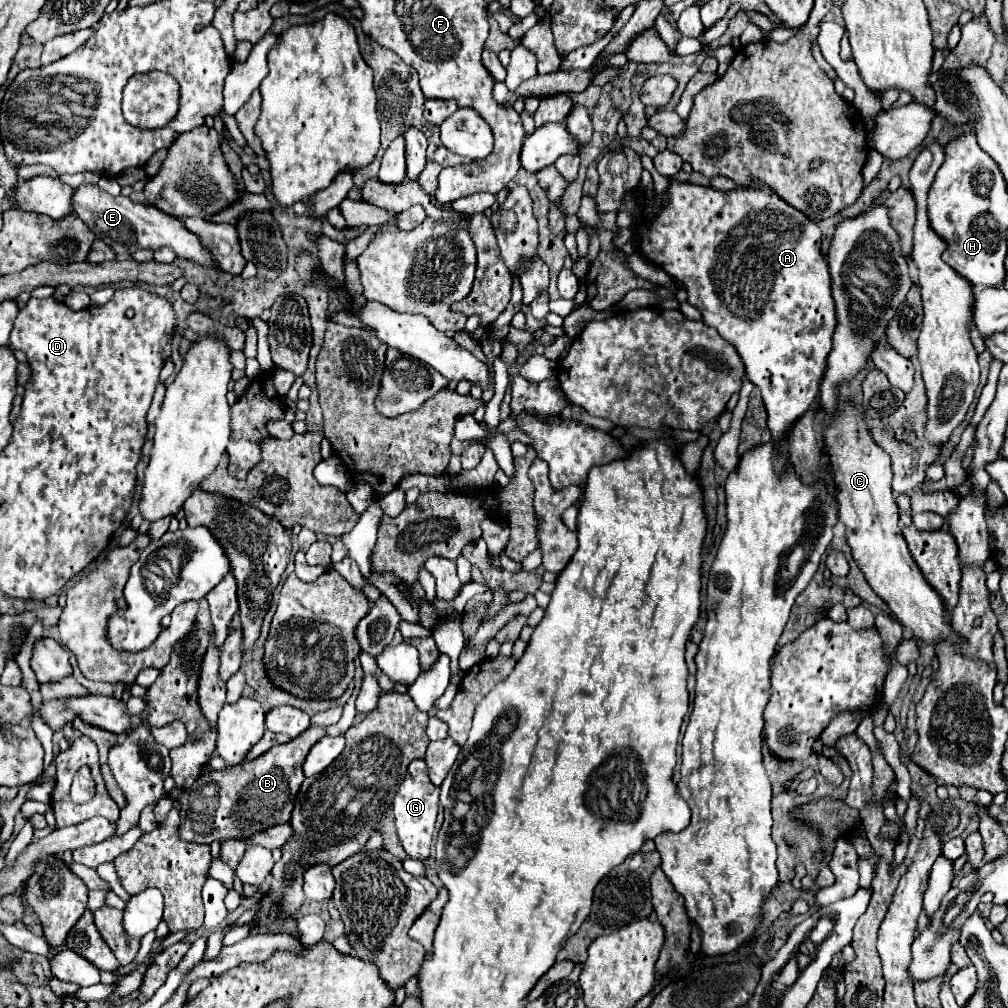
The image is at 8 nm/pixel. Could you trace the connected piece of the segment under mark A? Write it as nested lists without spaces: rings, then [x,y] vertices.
[[[672,182],[666,198],[666,204],[660,200],[660,212],[654,222],[642,218],[638,224],[640,252],[670,278],[686,284],[688,300],[702,312],[704,324],[716,328],[724,340],[730,340],[738,348],[738,356],[746,364],[748,380],[762,392],[772,440],[780,444],[778,452],[784,452],[786,428],[810,408],[820,392],[820,380],[836,328],[828,264],[820,254],[820,228],[802,212],[774,196],[770,188],[718,192],[690,182]]]

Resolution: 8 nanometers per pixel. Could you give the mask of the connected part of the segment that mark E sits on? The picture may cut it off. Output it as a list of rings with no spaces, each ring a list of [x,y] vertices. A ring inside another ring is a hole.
[[[80,184],[74,188],[74,214],[92,228],[96,238],[104,240],[108,246],[112,246],[118,254],[118,258],[128,258],[132,252],[140,248],[156,250],[158,246],[170,246],[178,258],[192,260],[200,266],[214,268],[214,260],[210,258],[210,252],[202,248],[196,234],[186,230],[180,220],[168,216],[166,212],[148,206],[132,202],[126,196],[110,196],[108,192],[102,192],[96,184]]]

